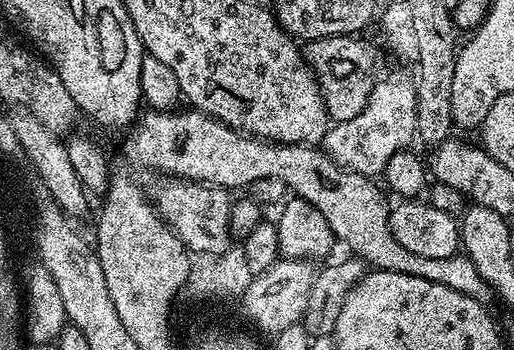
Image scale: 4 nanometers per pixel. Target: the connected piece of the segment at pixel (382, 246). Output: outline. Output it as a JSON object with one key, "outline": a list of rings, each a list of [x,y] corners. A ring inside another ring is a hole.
{"outline":[[[152,108],[147,112],[148,115],[145,113],[127,131],[128,146],[138,165],[164,170],[160,172],[168,176],[179,175],[194,182],[225,188],[249,187],[262,178],[277,178],[288,186],[295,197],[314,204],[314,208],[326,216],[333,239],[337,243],[345,242],[352,249],[351,253],[369,267],[418,276],[434,284],[446,284],[446,288],[454,288],[454,292],[462,292],[476,302],[489,301],[490,291],[486,280],[478,276],[478,268],[474,268],[467,254],[457,252],[449,258],[430,258],[414,256],[414,252],[402,248],[402,244],[398,244],[390,232],[390,206],[384,203],[385,191],[379,185],[376,187],[371,177],[340,166],[323,149],[312,144],[281,146],[278,142],[266,142],[262,138],[242,134],[195,108]]]}

